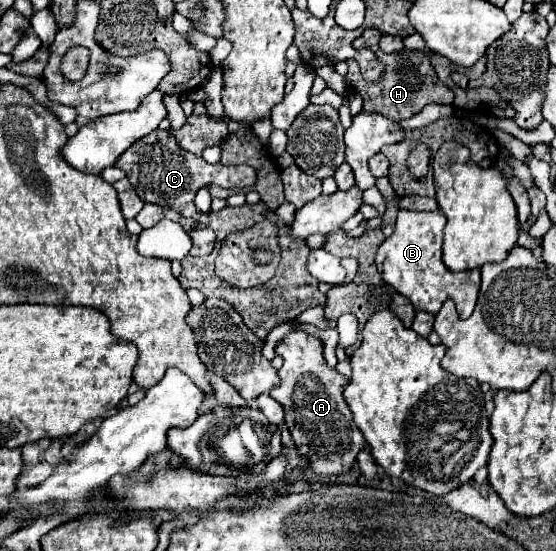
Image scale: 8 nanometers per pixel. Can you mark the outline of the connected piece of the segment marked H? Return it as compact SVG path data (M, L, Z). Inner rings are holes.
M365 30L359 38L353 40L353 48L371 48L377 58L385 64L387 72L379 82L365 82L361 72L359 72L359 64L357 60L347 60L349 64L349 74L345 76L349 88L353 92L359 92L363 96L363 110L367 112L379 112L389 120L403 120L403 118L411 118L415 114L419 114L427 104L453 104L453 90L447 88L443 82L439 82L439 78L435 76L435 70L431 68L431 62L427 60L427 54L423 52L411 52L411 50L403 50L399 54L385 54L379 48L379 38L383 34L379 30Z

